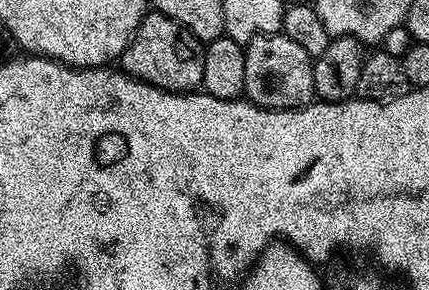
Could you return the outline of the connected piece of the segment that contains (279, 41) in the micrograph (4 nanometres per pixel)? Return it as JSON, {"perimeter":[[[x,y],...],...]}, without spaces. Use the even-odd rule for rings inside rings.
{"perimeter":[[[284,34],[256,36],[244,45],[247,62],[245,96],[260,108],[303,108],[315,100],[314,57]]]}

